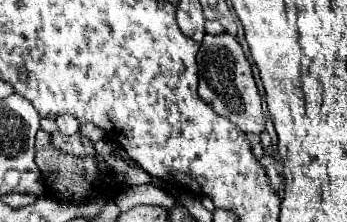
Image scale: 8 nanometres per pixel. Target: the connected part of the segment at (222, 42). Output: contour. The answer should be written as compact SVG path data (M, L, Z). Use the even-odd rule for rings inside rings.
M224 33L216 37L212 35L204 37L198 51L198 71L200 71L198 95L204 103L208 103L218 115L232 121L246 135L260 135L264 131L266 117L262 113L262 99L254 83L250 63L246 61L242 47L232 35Z

